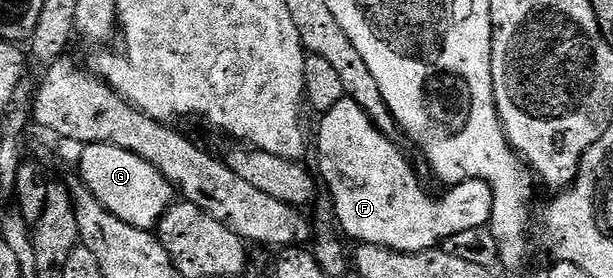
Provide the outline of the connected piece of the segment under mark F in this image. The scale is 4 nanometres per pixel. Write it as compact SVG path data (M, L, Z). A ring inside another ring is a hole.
M345 98L319 120L319 175L322 180L324 175L328 183L326 192L336 207L336 222L349 241L377 244L395 252L427 252L451 236L491 225L494 194L486 182L460 180L441 200L431 196L420 185L411 162L392 141L393 137L381 132L356 100Z

